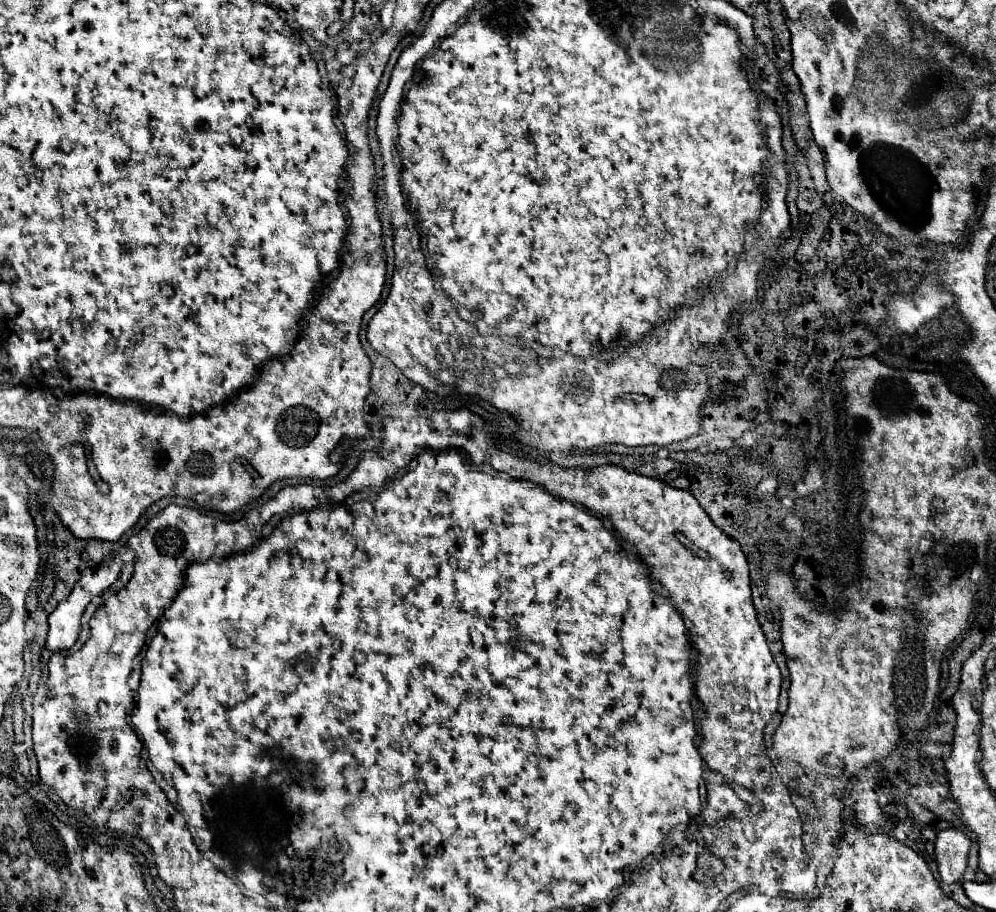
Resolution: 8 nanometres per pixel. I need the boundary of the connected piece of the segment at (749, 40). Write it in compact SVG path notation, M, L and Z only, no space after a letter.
M729 4L725 6L725 22L729 22L729 26L733 26L739 34L741 34L741 44L745 48L753 48L755 46L755 32L753 32L753 18L747 16L743 10L739 10L737 6Z

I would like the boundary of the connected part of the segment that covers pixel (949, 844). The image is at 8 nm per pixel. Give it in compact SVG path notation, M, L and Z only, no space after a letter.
M947 828L937 834L935 840L935 860L939 866L941 880L947 884L961 882L963 872L967 868L971 840L959 828Z

